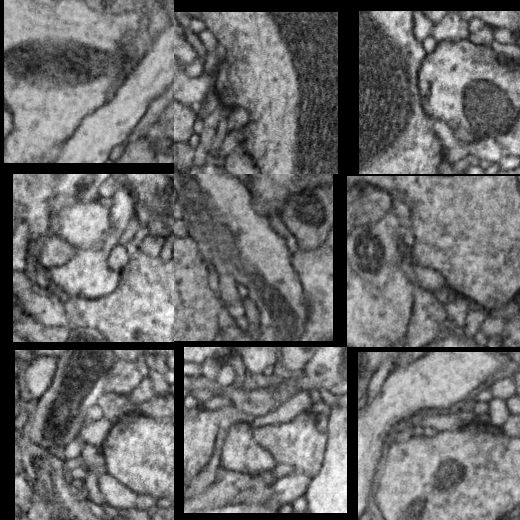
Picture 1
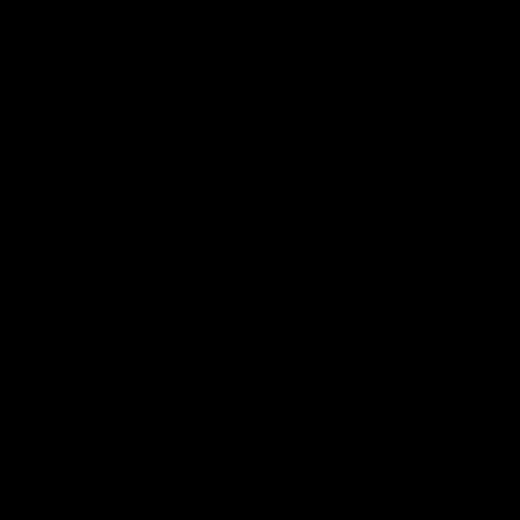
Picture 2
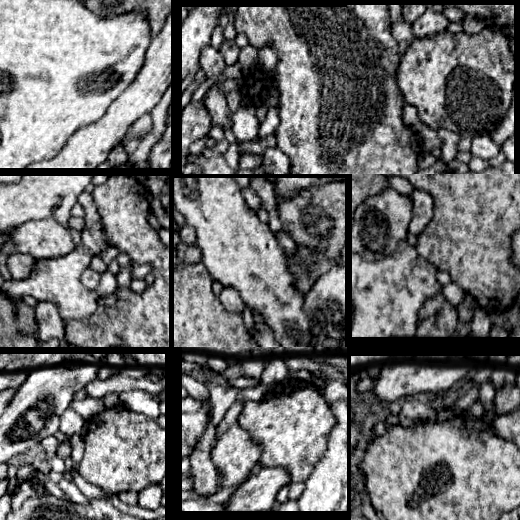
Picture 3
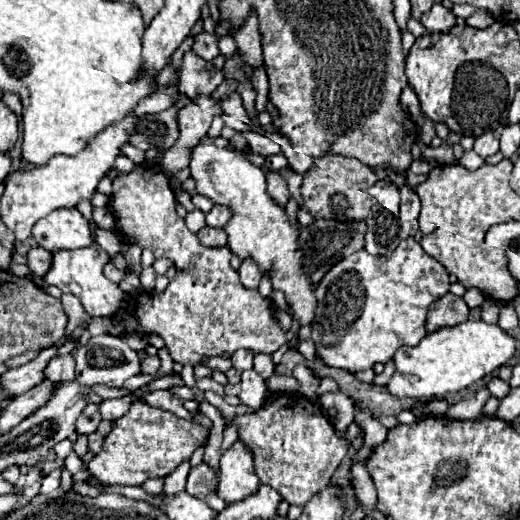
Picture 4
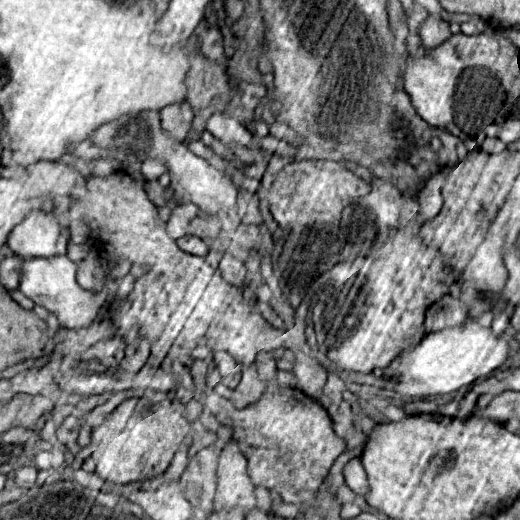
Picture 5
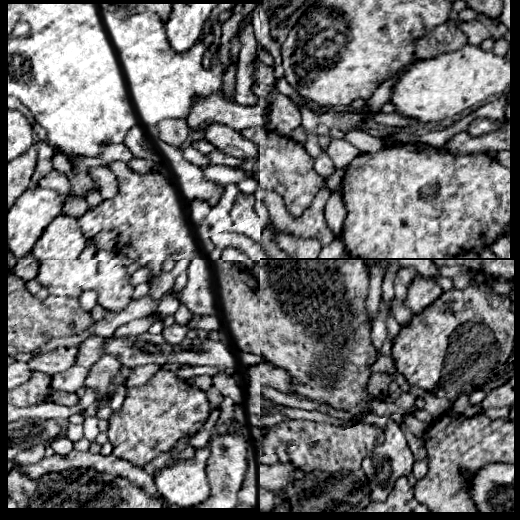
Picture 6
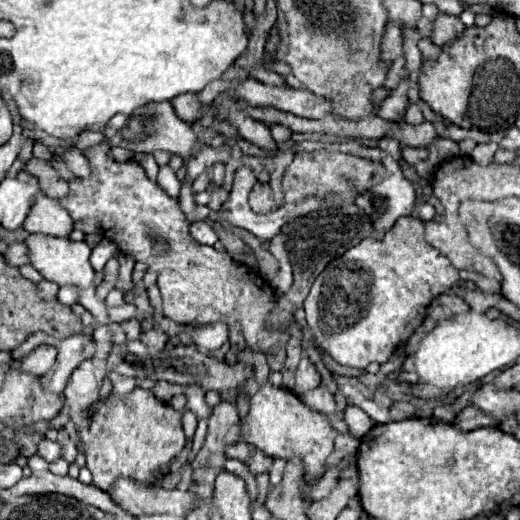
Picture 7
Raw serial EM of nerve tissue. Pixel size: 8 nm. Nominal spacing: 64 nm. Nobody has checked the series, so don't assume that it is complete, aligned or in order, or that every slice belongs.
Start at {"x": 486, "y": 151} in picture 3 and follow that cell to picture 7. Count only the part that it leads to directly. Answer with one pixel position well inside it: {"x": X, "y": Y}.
{"x": 513, "y": 139}

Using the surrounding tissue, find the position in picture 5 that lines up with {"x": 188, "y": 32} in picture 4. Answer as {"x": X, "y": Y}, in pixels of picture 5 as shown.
{"x": 193, "y": 31}

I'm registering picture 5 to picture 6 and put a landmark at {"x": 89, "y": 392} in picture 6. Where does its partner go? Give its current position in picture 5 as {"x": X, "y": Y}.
{"x": 58, "y": 416}

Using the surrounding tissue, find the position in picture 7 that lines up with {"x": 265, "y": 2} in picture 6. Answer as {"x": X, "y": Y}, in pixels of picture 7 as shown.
{"x": 288, "y": 253}

